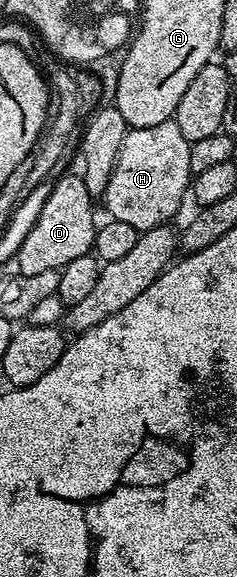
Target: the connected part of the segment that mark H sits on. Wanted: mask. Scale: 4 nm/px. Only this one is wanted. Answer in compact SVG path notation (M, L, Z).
M174 121L153 127L134 127L122 141L114 173L102 196L111 218L134 225L138 232L165 226L176 215L190 191L190 144Z

